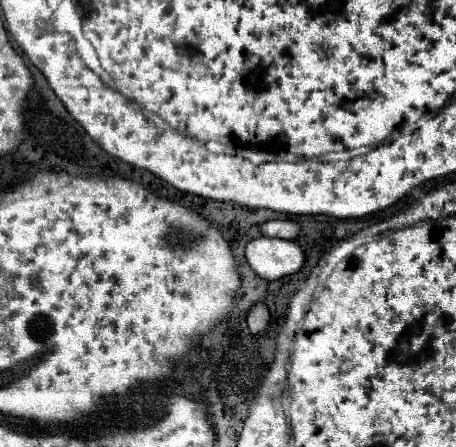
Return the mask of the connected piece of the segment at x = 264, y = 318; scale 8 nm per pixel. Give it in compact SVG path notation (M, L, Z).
M256 304L252 306L252 310L248 312L248 328L252 332L252 336L260 336L264 334L264 330L268 328L270 324L270 312L266 308L266 304Z

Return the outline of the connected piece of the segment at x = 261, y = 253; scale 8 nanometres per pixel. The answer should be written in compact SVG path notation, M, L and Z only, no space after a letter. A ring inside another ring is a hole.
M260 236L246 246L246 260L250 268L264 280L274 282L302 270L304 250L292 240Z

